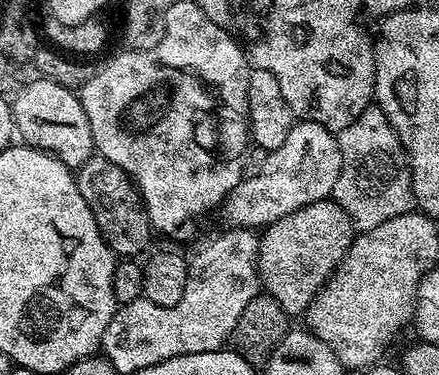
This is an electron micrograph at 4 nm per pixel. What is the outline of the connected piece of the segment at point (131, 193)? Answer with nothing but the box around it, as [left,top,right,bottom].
[76,155,152,259]

